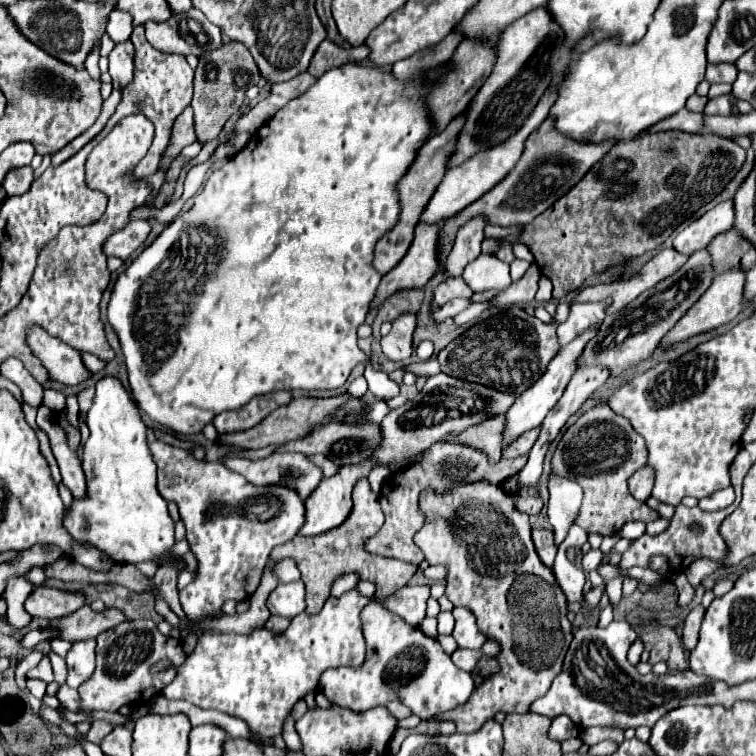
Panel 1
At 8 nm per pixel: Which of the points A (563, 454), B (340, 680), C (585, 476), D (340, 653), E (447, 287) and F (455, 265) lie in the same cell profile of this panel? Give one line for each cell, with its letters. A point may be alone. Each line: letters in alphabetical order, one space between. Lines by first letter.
A C
B
D
E
F

